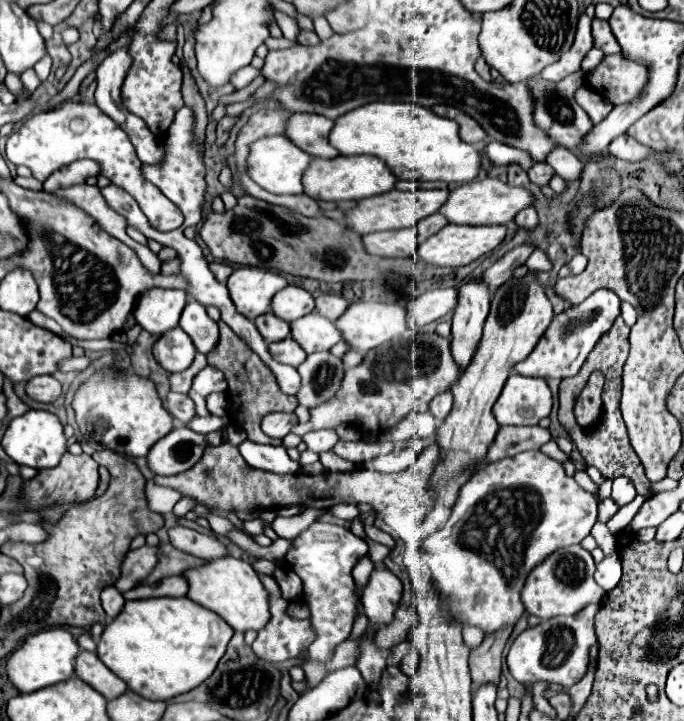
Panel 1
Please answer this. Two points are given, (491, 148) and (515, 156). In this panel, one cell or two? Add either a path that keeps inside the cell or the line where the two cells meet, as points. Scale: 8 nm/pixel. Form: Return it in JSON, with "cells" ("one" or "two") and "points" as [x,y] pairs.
{"cells":"one","points":[[503,154]]}

